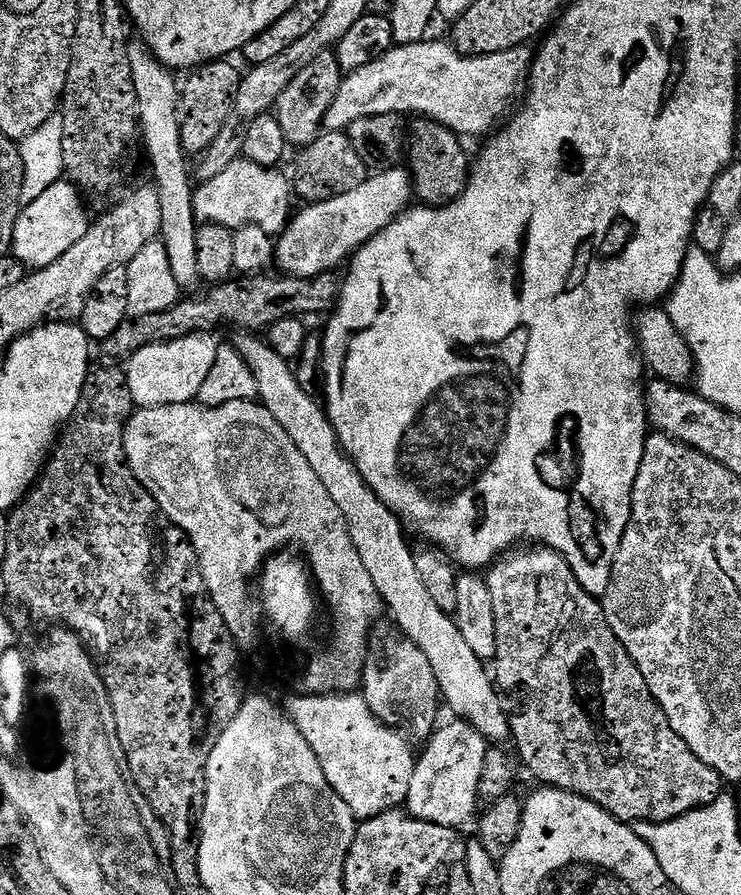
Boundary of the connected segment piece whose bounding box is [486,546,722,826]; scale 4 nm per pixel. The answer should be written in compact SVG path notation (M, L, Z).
M543 546L529 547L529 552L516 550L505 555L499 562L487 569L486 579L490 598L494 606L494 626L498 630L498 646L496 647L496 658L494 661L494 680L501 689L504 688L525 688L528 691L528 701L524 704L520 716L513 715L510 720L510 736L516 739L516 748L520 751L519 763L529 768L541 781L541 785L550 788L560 788L564 792L572 792L576 796L584 796L590 802L597 804L602 810L606 810L615 820L620 820L629 826L635 825L638 820L649 820L651 824L661 824L667 820L673 820L684 816L687 812L693 812L696 808L716 799L722 792L722 781L720 775L702 758L698 758L674 734L666 714L661 710L658 701L652 697L646 686L646 678L638 670L638 666L630 658L630 654L624 649L624 643L616 637L614 630L610 630L608 619L604 613L604 605L597 597L591 596L581 584L576 581L574 570L566 562L562 554L558 554L552 548Z

